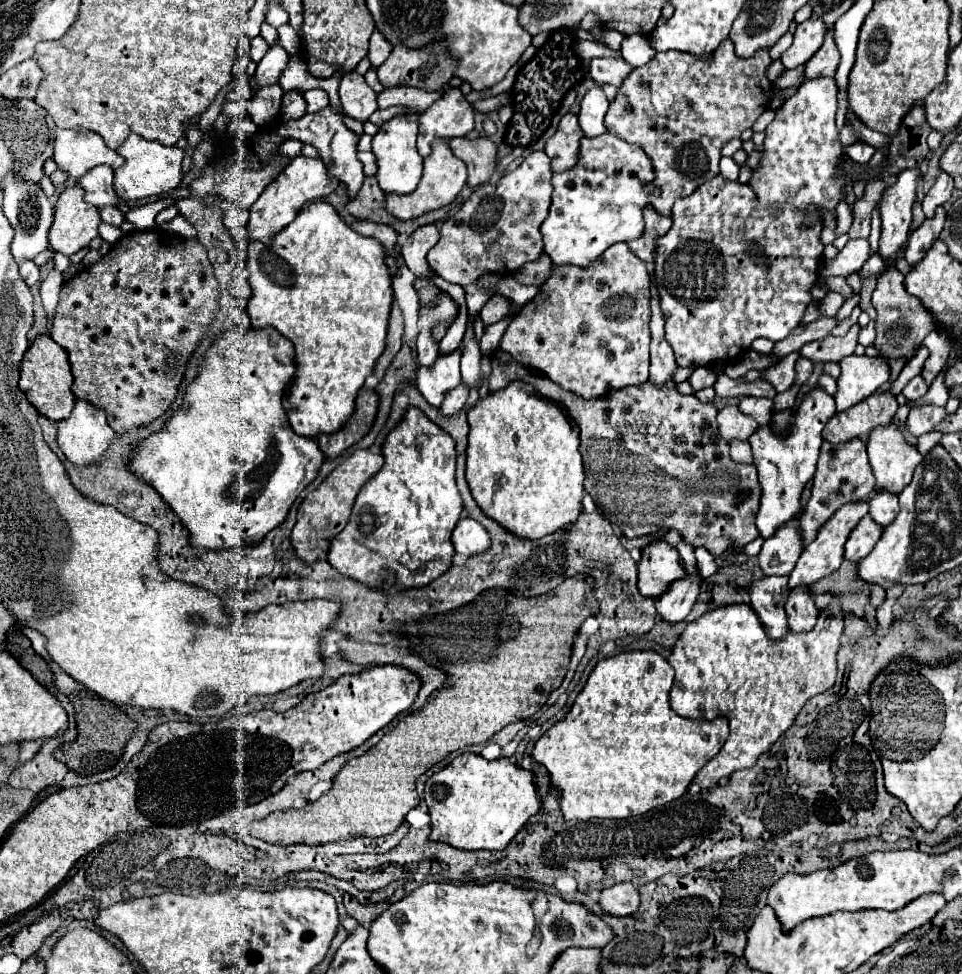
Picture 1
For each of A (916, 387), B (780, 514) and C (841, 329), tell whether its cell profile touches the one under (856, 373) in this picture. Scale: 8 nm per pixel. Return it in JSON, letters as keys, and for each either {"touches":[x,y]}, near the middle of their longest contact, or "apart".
{"A":"apart","B":{"touches":[835,405]},"C":"apart"}

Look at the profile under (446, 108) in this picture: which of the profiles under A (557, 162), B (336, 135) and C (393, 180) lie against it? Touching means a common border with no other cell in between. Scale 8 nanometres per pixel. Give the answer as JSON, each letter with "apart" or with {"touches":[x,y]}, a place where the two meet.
{"A":"apart","B":"apart","C":{"touches":[415,139]}}

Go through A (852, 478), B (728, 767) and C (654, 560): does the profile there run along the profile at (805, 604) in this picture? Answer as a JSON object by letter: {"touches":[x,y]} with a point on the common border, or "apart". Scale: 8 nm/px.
{"A":"apart","B":{"touches":[810,630]},"C":"apart"}

